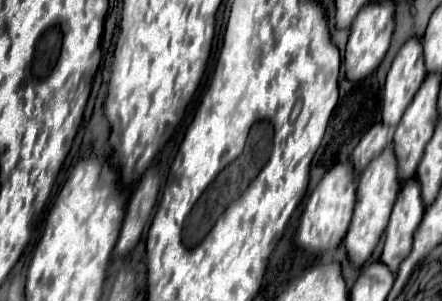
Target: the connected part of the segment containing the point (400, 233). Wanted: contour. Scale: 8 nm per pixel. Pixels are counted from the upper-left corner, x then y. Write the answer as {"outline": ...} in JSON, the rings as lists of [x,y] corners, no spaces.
{"outline":[[[412,179],[408,181],[408,185],[402,187],[384,233],[386,239],[380,259],[392,273],[396,273],[400,263],[410,255],[414,231],[418,229],[422,215],[424,215],[424,203],[420,197],[420,185],[416,179]]]}

